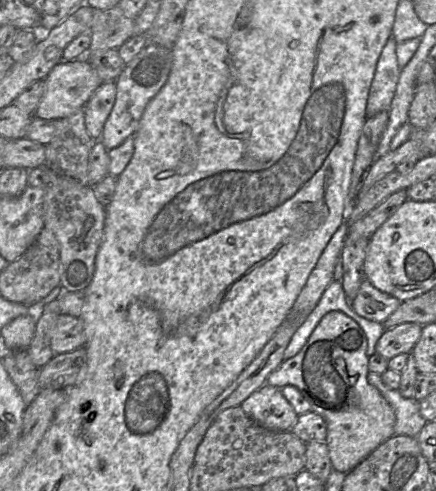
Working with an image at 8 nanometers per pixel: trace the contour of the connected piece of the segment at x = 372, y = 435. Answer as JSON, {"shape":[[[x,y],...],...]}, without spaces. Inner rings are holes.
{"shape":[[[332,310],[321,318],[298,353],[284,360],[266,382],[279,389],[287,385],[296,387],[311,404],[311,412],[325,420],[325,443],[332,469],[344,474],[394,436],[394,410],[379,390],[369,384],[368,360],[363,329],[344,312]]]}

